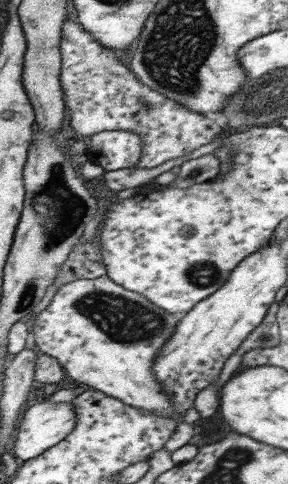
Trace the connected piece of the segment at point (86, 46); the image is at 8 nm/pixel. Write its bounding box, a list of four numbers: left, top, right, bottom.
[61,17,226,168]

